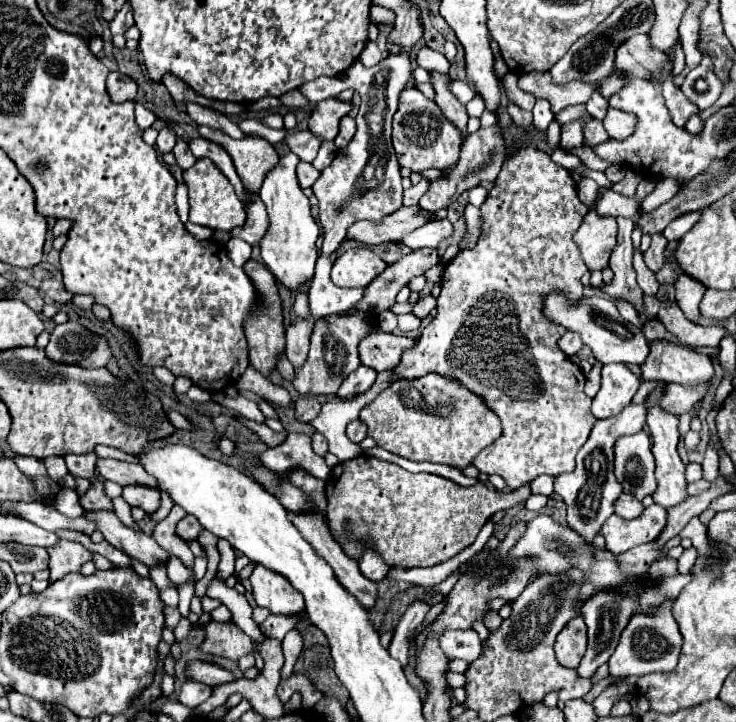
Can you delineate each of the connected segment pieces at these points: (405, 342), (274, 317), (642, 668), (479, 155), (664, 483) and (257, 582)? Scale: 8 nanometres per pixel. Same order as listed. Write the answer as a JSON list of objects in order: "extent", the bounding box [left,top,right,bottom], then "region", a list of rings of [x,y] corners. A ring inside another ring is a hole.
[{"extent":[358,330,416,372],"region":[[[380,330],[376,334],[366,336],[360,342],[358,352],[364,366],[382,372],[382,370],[394,370],[396,364],[400,364],[400,356],[404,354],[404,350],[414,346],[416,346],[416,338],[394,336]]]},{"extent":[243,260,286,378],"region":[[[253,260],[247,261],[243,269],[246,270],[248,276],[252,276],[260,296],[262,296],[262,310],[256,312],[246,324],[244,324],[244,332],[248,338],[248,346],[250,346],[250,364],[264,376],[270,378],[270,374],[276,370],[278,360],[286,354],[286,330],[284,330],[284,316],[282,316],[282,304],[280,304],[280,296],[278,296],[278,288],[276,288],[276,280],[268,271],[263,263]]]},{"extent":[608,600,682,676],"region":[[[668,600],[656,616],[632,616],[628,626],[620,636],[620,644],[608,660],[608,670],[612,676],[644,676],[650,672],[668,672],[676,668],[678,654],[682,648],[682,634],[672,616],[672,606],[676,600]]]},{"extent":[420,128,504,212],"region":[[[480,128],[478,132],[470,134],[460,150],[460,164],[454,166],[452,170],[446,172],[446,178],[442,180],[434,180],[432,182],[432,188],[420,198],[420,206],[424,210],[432,210],[432,212],[438,212],[442,208],[446,208],[448,204],[452,204],[462,192],[478,186],[478,182],[482,180],[494,180],[500,172],[500,166],[504,162],[504,150],[498,150],[498,148],[504,148],[504,138],[500,134],[498,128]]]},{"extent":[646,384,688,508],"region":[[[666,384],[658,386],[654,392],[650,392],[650,396],[646,398],[648,404],[648,412],[646,412],[646,426],[650,430],[652,436],[652,454],[656,458],[656,480],[658,480],[658,488],[652,494],[654,502],[660,504],[662,508],[672,508],[678,506],[682,500],[688,498],[688,482],[684,478],[684,462],[678,456],[678,416],[672,416],[670,412],[664,412],[664,408],[660,408],[660,396],[664,394]]]},{"extent":[250,564,304,614],"region":[[[254,564],[254,572],[250,576],[254,600],[272,614],[298,614],[304,608],[304,598],[292,588],[292,584],[288,584],[288,580],[282,578],[284,576],[278,572]]]}]

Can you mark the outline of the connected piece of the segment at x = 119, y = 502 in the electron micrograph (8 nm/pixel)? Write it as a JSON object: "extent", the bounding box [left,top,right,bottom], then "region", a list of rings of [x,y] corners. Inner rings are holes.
{"extent":[112,498,144,534],"region":[[[114,498],[114,500],[112,500],[112,504],[114,504],[114,514],[116,514],[124,524],[128,524],[132,530],[136,530],[136,532],[144,534],[144,532],[140,530],[140,526],[134,522],[134,518],[132,518],[132,514],[130,514],[130,506],[128,506],[122,498]]]}

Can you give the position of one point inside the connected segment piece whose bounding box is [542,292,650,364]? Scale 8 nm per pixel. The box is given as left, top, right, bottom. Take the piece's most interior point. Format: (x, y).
(597, 320)

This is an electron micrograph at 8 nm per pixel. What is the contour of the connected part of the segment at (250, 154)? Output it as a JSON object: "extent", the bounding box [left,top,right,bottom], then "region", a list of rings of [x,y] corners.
{"extent":[198,126,278,192],"region":[[[200,126],[198,132],[202,138],[208,138],[220,144],[224,150],[228,150],[228,154],[234,160],[238,176],[242,178],[244,186],[250,192],[258,192],[268,168],[274,168],[278,164],[278,152],[268,140],[260,136],[246,134],[244,138],[234,140],[226,132],[208,126]]]}

